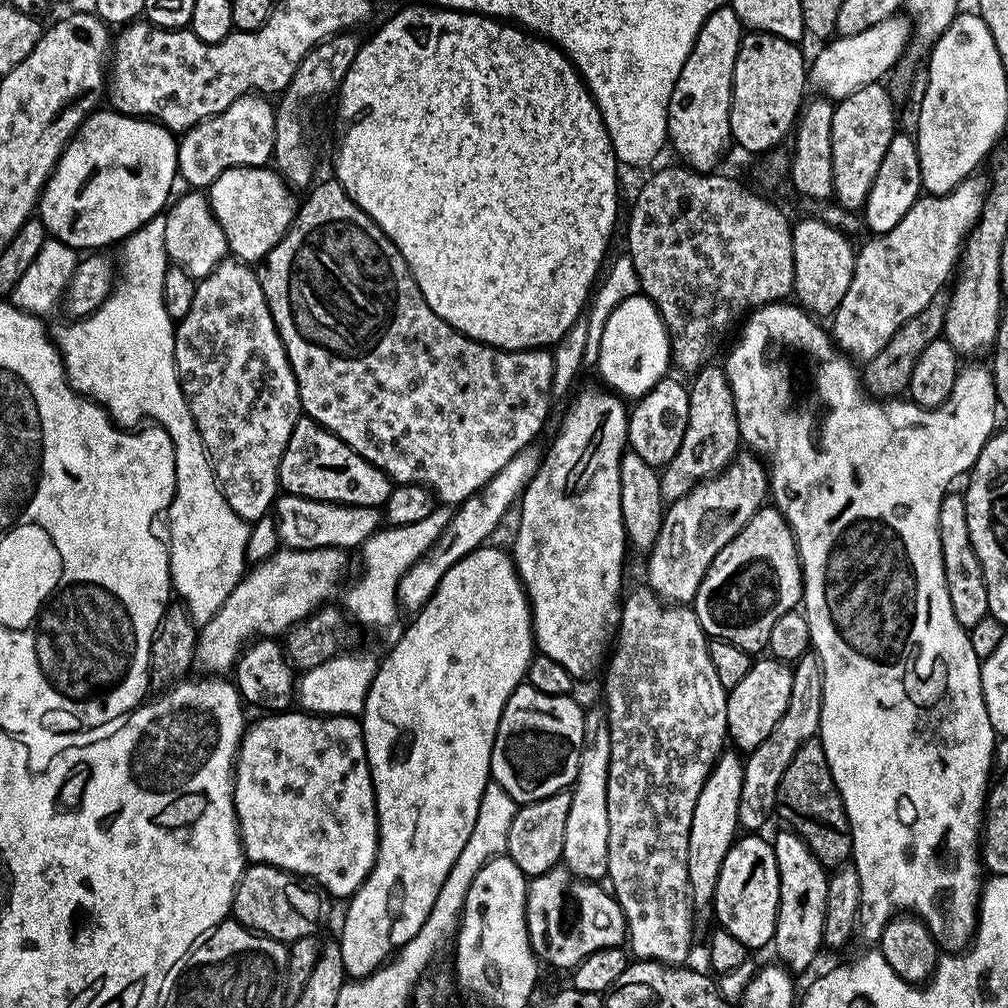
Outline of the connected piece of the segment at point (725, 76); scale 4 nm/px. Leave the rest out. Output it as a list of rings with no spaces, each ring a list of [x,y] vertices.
[[[731,6],[714,10],[710,18],[698,30],[698,38],[682,66],[682,74],[678,74],[678,82],[670,94],[668,107],[668,138],[667,143],[681,156],[687,167],[705,174],[711,173],[712,168],[720,160],[724,147],[730,144],[732,131],[730,130],[730,110],[732,109],[732,75],[734,62],[738,58],[742,25],[738,14]]]

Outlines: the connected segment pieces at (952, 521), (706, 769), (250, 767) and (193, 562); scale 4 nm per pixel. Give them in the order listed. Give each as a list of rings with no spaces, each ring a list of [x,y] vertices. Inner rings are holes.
[[[949,491],[938,510],[938,534],[942,546],[942,562],[946,574],[946,590],[950,590],[950,606],[954,606],[954,618],[962,627],[971,630],[988,615],[988,595],[986,594],[986,578],[982,574],[982,566],[978,562],[978,554],[974,554],[970,542],[970,526],[966,526],[966,506],[963,495],[959,491]]]
[[[648,586],[636,588],[632,593],[625,595],[622,600],[622,607],[620,610],[620,622],[618,631],[614,636],[614,647],[611,649],[610,655],[606,660],[606,667],[604,672],[604,704],[608,707],[608,744],[606,743],[606,755],[608,758],[608,813],[610,814],[610,842],[608,843],[608,874],[606,877],[607,883],[612,883],[610,887],[611,895],[616,897],[616,903],[620,905],[620,909],[624,911],[624,918],[626,921],[626,940],[630,947],[630,952],[633,957],[640,960],[657,960],[660,964],[670,964],[673,966],[680,966],[685,963],[684,960],[688,956],[688,951],[692,948],[692,911],[694,905],[690,899],[688,890],[688,839],[690,838],[690,826],[694,818],[694,806],[698,806],[698,794],[702,794],[702,786],[708,781],[708,776],[715,768],[717,760],[720,759],[722,753],[726,748],[726,737],[728,735],[728,723],[726,722],[726,706],[728,705],[729,689],[722,686],[722,682],[718,682],[718,674],[714,674],[714,662],[710,662],[710,650],[708,649],[709,637],[704,635],[702,626],[698,622],[695,611],[688,606],[673,606],[671,603],[665,602],[661,597],[657,596],[655,592]]]
[[[280,710],[265,715],[268,717],[258,721],[253,728],[251,725],[240,741],[232,781],[240,843],[252,864],[280,867],[297,877],[317,880],[312,882],[325,893],[351,898],[363,886],[374,866],[378,839],[376,795],[364,749],[364,730],[361,721],[351,716],[292,711]]]
[[[163,215],[155,216],[153,220],[145,222],[137,232],[131,232],[119,245],[120,268],[118,264],[118,279],[112,291],[98,310],[69,323],[72,325],[60,337],[55,337],[54,343],[64,361],[68,386],[77,394],[100,405],[117,425],[136,426],[148,421],[166,429],[170,434],[176,459],[176,493],[166,513],[168,568],[172,571],[175,595],[181,596],[177,597],[188,609],[188,617],[197,625],[203,626],[210,622],[210,618],[214,618],[214,614],[218,614],[226,598],[230,598],[230,594],[245,575],[250,524],[234,514],[234,510],[230,510],[180,389],[180,379],[176,373],[176,330],[174,321],[170,314],[166,314],[166,306],[162,302],[162,282],[170,266],[168,252],[164,248],[165,238],[166,222]]]

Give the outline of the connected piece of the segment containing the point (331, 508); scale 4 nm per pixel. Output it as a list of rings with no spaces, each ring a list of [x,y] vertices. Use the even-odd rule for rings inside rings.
[[[281,495],[274,504],[274,519],[280,539],[287,547],[359,549],[377,532],[382,524],[380,508],[353,504],[330,504],[327,500],[311,500],[305,496]],[[381,520],[381,521],[380,521]]]

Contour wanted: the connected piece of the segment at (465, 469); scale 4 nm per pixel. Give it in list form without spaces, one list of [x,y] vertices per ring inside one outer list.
[[[329,178],[318,184],[302,200],[288,233],[268,251],[262,261],[264,269],[259,269],[258,272],[262,294],[270,306],[270,314],[274,318],[280,340],[284,343],[284,353],[288,356],[296,379],[303,415],[333,432],[363,460],[368,460],[376,468],[382,469],[397,485],[430,486],[441,505],[459,506],[491,482],[494,474],[498,474],[498,470],[502,470],[502,466],[506,466],[510,458],[529,447],[535,441],[532,439],[543,430],[544,423],[548,420],[548,400],[552,396],[553,353],[548,350],[489,348],[488,345],[479,344],[477,340],[472,340],[450,327],[442,318],[438,318],[438,314],[434,314],[434,310],[430,310],[422,290],[418,290],[418,282],[413,278],[408,263],[402,258],[391,238],[348,197],[340,181]]]

